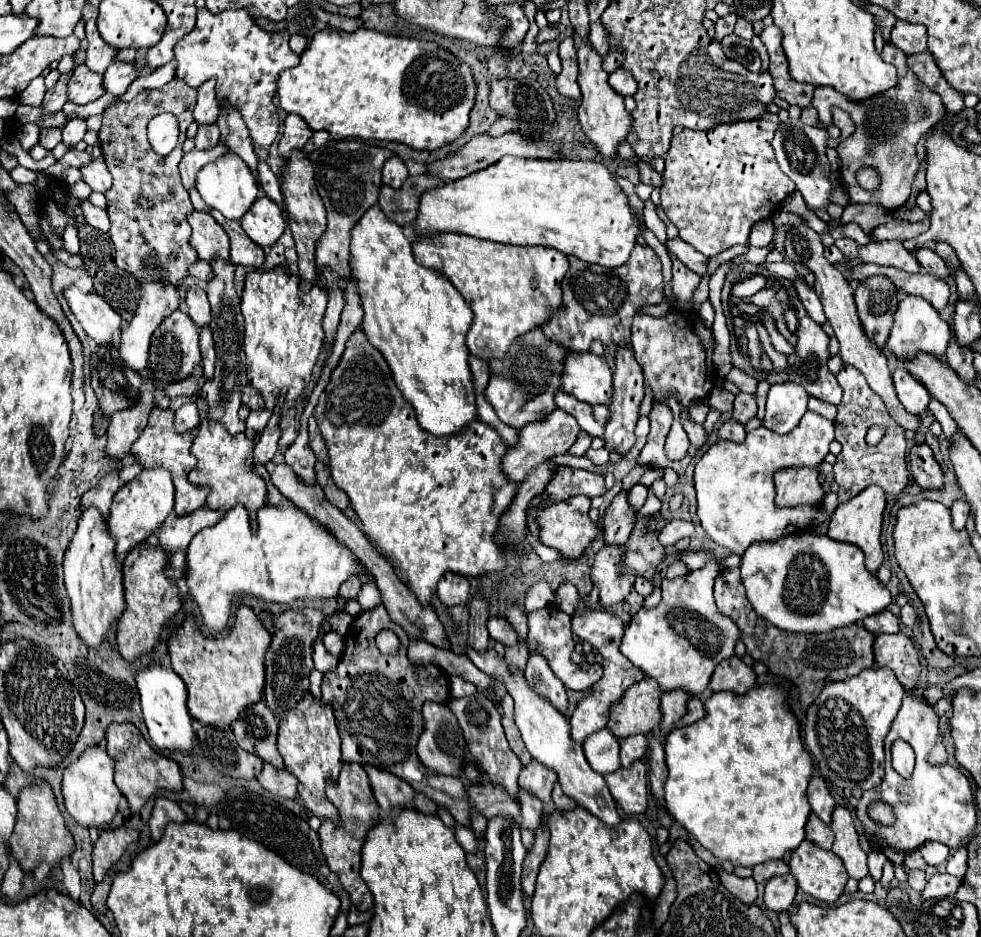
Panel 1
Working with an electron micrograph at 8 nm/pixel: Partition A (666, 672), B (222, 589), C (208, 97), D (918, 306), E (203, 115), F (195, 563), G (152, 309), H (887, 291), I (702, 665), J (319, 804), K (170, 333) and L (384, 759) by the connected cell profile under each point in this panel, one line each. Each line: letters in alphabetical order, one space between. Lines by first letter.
A I
B F
C E
D
G
H
J
K
L

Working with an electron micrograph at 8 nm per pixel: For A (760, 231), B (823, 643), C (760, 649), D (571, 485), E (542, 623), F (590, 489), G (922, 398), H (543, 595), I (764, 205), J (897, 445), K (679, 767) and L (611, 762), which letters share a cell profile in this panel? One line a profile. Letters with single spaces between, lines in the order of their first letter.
A
B C
D F
E
G
H
I
J
K
L

